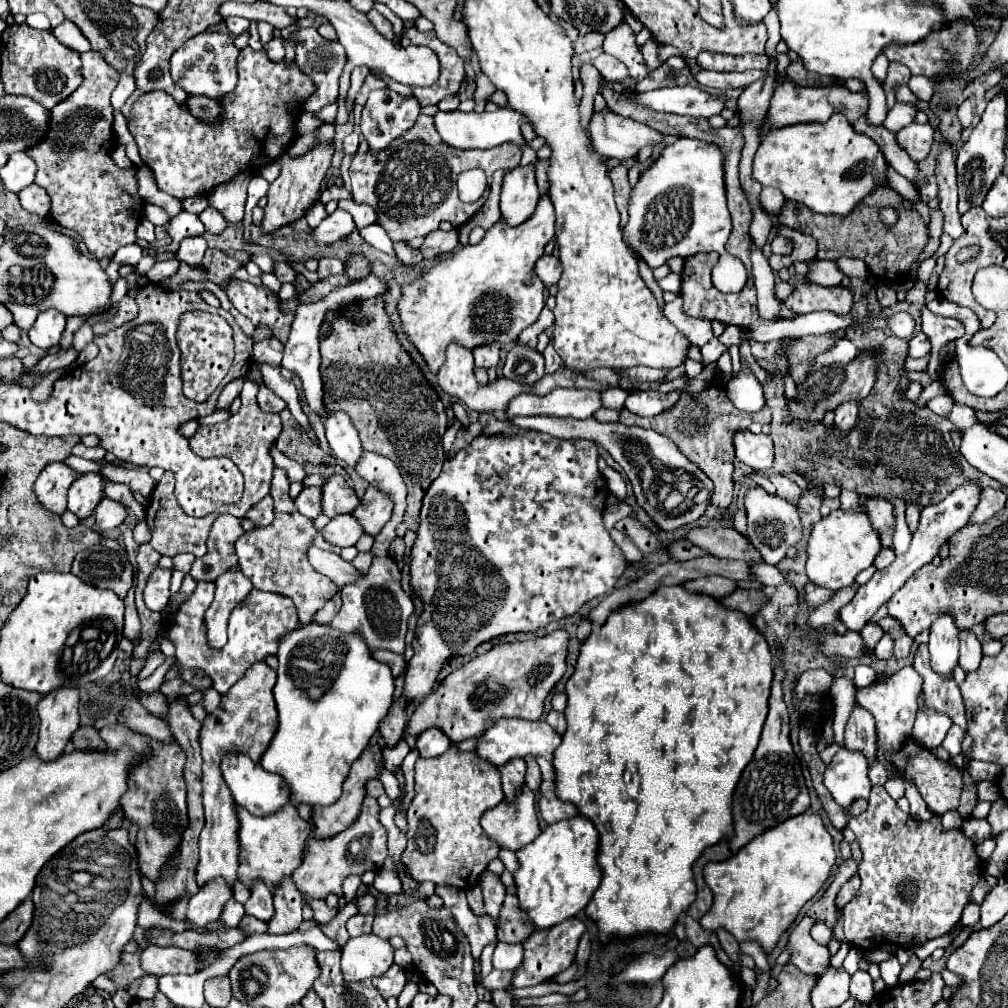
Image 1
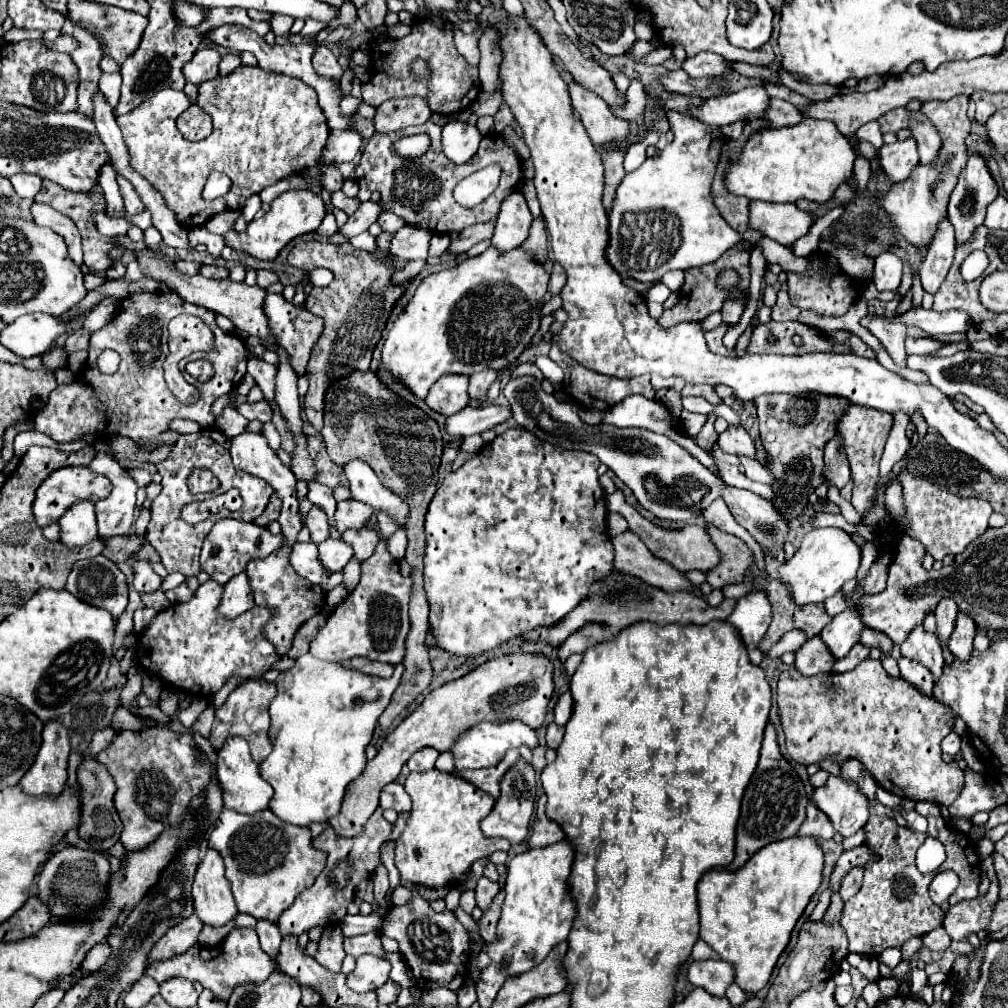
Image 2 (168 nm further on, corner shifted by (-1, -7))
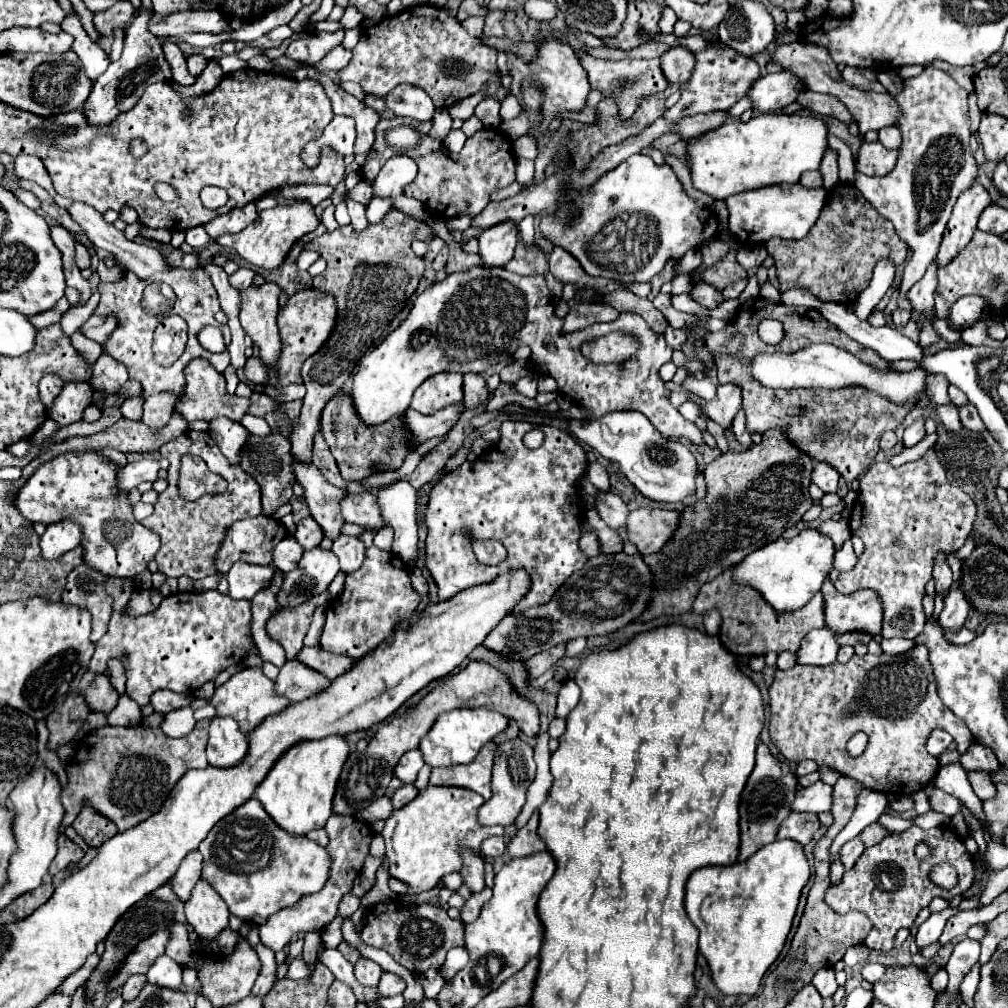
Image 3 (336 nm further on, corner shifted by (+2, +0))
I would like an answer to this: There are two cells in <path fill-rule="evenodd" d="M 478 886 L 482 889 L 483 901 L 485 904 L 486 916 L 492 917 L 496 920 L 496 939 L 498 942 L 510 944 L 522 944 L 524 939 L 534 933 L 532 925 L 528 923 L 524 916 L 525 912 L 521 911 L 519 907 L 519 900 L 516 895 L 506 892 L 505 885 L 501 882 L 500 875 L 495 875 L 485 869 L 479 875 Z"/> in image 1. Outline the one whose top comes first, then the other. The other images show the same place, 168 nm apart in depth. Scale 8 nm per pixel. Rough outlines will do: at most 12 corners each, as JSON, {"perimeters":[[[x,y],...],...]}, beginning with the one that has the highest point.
{"perimeters":[[[479,875],[486,916],[498,920],[506,896],[500,875]],[[508,891],[496,922],[497,941],[522,944],[534,933]]]}

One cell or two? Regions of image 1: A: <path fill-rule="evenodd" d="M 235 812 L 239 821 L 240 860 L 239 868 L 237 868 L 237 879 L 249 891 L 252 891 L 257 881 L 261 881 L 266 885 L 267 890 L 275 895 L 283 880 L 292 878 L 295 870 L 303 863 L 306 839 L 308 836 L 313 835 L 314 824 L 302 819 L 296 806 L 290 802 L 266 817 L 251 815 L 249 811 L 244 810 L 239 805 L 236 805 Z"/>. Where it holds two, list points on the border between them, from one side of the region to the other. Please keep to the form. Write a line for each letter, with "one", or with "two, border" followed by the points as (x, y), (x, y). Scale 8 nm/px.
A: one

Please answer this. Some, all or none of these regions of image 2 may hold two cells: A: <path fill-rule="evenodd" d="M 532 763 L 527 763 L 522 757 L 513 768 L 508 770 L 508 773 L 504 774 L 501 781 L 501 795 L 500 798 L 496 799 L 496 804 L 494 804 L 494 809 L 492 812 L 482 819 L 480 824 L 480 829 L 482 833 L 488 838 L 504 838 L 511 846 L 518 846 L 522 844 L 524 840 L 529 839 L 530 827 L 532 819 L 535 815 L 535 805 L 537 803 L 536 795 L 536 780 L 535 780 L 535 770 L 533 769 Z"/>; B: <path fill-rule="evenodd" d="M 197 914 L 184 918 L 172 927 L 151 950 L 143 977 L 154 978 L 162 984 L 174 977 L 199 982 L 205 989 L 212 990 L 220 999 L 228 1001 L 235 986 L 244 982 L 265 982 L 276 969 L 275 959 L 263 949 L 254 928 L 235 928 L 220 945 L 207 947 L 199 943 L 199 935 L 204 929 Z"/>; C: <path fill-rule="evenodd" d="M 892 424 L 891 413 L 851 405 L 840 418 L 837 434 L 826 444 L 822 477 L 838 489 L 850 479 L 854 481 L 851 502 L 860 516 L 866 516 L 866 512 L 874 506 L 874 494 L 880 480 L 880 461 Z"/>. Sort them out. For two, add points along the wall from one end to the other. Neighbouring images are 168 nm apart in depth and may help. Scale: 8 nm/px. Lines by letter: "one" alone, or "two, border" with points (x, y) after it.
A: one
B: two, border (198, 943), (182, 953), (152, 961), (147, 965)
C: two, border (837, 432), (842, 439), (842, 448), (849, 463), (851, 478)

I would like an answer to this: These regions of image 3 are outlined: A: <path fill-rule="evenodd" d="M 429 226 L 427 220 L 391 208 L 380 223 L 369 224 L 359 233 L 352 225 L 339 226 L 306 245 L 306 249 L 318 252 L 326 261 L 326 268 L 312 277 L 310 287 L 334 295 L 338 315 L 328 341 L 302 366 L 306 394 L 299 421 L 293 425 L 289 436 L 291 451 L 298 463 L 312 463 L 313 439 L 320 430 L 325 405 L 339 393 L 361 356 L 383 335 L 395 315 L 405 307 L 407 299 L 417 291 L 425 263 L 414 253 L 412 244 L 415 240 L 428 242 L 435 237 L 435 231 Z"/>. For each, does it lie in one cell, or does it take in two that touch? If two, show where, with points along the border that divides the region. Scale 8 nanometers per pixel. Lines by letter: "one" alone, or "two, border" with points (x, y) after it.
A: one

